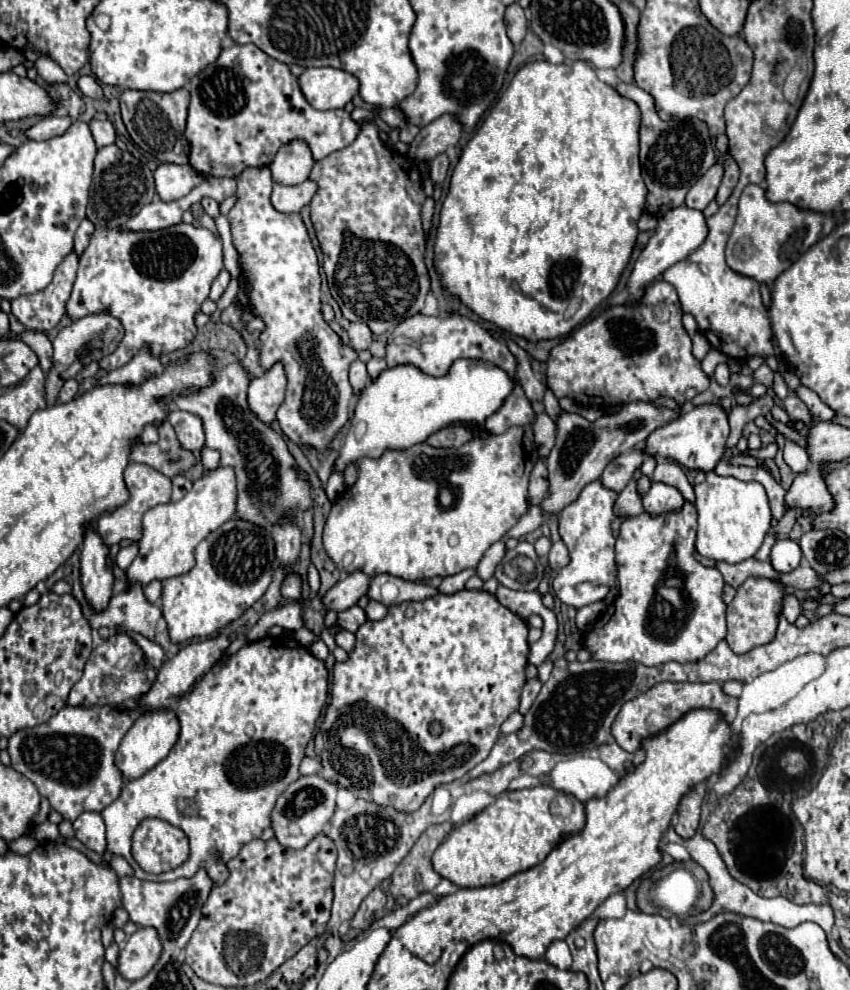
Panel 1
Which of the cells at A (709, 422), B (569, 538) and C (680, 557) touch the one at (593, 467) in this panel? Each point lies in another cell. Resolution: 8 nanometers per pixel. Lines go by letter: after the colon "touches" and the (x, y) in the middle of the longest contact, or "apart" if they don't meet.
A: touches (661, 426)
B: touches (577, 495)
C: apart

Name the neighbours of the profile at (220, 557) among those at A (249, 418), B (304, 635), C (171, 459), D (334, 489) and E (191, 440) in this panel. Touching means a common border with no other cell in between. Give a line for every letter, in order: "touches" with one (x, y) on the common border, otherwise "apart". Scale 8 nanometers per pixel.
A: touches (252, 522)
B: apart
C: apart
D: apart
E: apart

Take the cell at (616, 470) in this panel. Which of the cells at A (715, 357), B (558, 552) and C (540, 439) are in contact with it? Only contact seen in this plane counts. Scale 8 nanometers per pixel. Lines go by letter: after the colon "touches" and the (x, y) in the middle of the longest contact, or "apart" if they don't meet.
A: apart
B: apart
C: apart

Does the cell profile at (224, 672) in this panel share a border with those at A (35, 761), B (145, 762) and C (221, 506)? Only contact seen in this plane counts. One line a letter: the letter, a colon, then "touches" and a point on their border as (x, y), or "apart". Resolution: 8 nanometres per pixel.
A: touches (116, 798)
B: touches (167, 753)
C: apart

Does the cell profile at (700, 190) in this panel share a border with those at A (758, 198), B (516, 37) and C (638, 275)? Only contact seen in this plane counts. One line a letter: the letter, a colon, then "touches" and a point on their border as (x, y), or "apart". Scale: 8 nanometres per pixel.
A: apart
B: apart
C: touches (693, 208)

